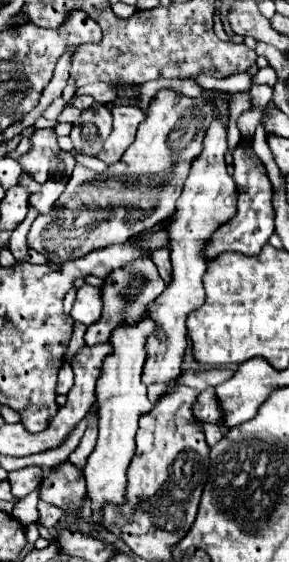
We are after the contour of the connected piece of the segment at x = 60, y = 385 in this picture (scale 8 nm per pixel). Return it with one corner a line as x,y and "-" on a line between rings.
64,363
58,371
58,383
56,383
56,393
67,395
74,384
74,374
70,363

